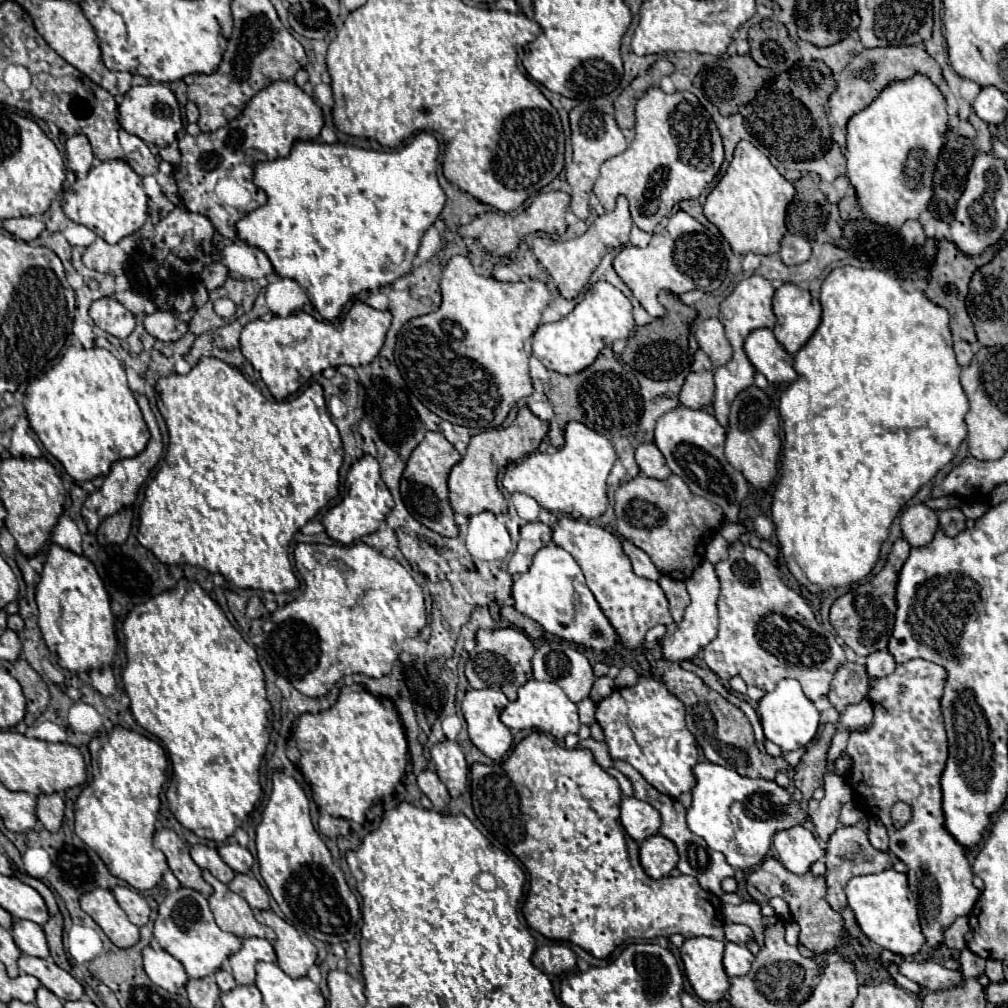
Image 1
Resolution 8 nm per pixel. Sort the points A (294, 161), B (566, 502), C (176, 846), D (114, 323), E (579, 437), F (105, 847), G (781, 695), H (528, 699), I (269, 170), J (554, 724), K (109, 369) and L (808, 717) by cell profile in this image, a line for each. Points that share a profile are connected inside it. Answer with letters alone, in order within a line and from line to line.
A I
B E
C
D
F
G L
H J
K

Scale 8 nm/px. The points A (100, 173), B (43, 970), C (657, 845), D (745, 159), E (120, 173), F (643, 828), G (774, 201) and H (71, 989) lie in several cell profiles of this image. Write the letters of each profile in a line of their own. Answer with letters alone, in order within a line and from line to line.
A E
B H
C
D G
F

